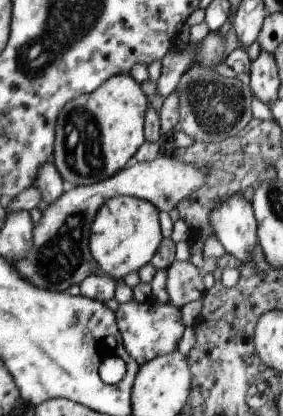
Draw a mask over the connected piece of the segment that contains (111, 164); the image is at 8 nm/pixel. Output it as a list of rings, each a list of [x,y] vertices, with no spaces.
[[[116,74],[94,92],[77,96],[62,108],[56,126],[54,164],[66,182],[75,187],[93,185],[133,161],[145,141],[144,119],[150,106],[140,85],[130,74]]]

